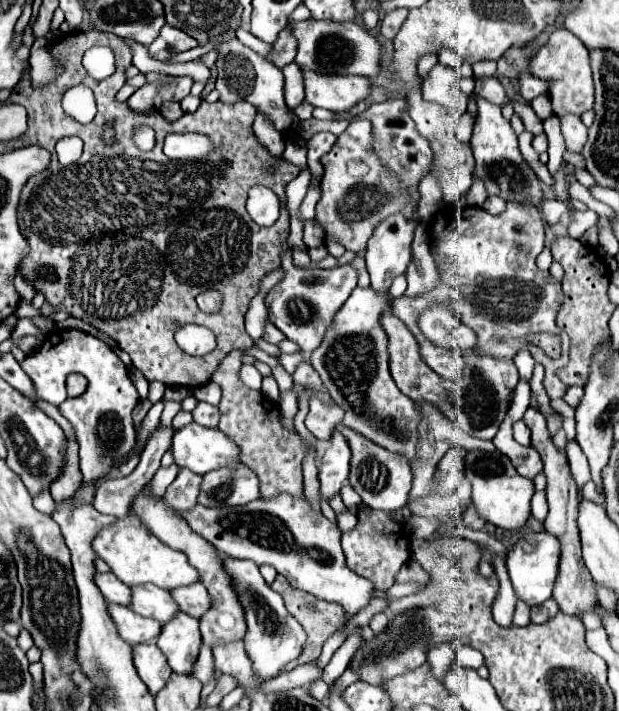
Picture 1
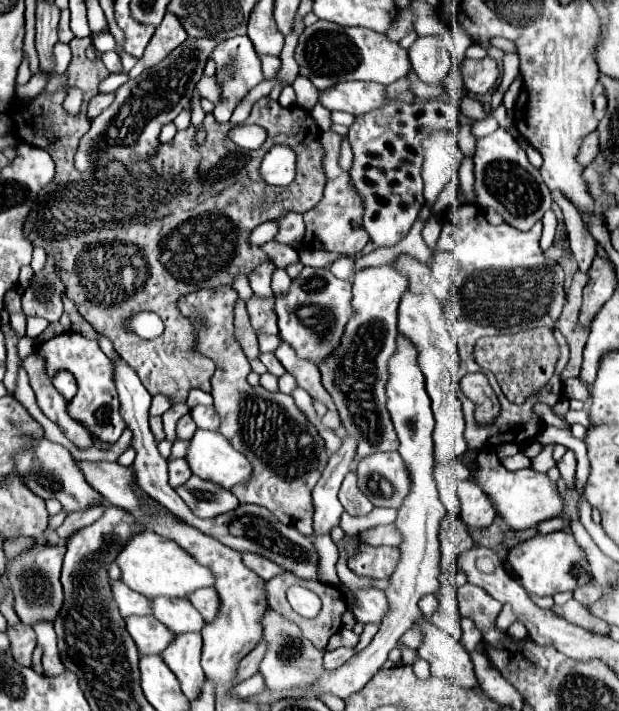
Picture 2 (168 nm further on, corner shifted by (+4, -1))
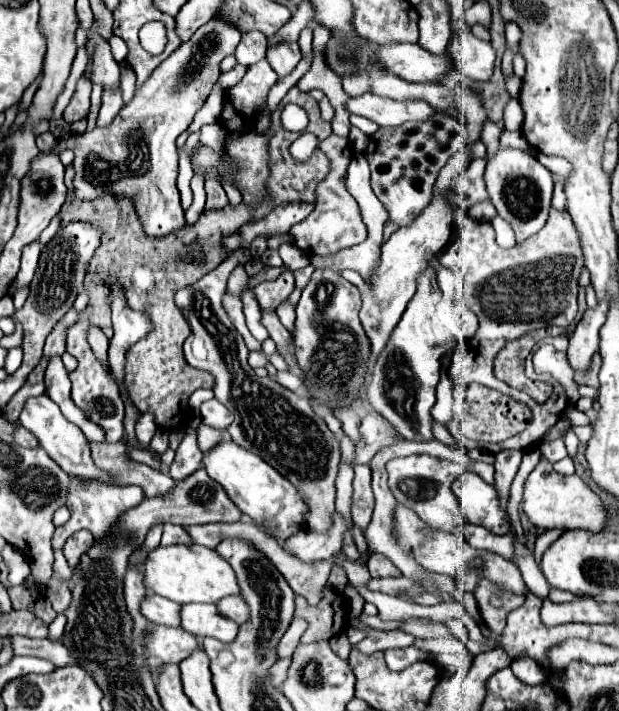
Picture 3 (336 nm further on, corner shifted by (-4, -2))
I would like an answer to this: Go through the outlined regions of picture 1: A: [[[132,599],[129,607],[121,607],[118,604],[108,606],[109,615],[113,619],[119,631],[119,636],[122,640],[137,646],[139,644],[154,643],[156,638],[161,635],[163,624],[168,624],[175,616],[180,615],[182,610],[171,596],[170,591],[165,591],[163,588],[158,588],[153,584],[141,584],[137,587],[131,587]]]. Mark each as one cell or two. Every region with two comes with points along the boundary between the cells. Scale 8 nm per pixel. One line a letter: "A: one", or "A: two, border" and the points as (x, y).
A: two, border (127, 607), (130, 607), (136, 613), (153, 617), (162, 624)

